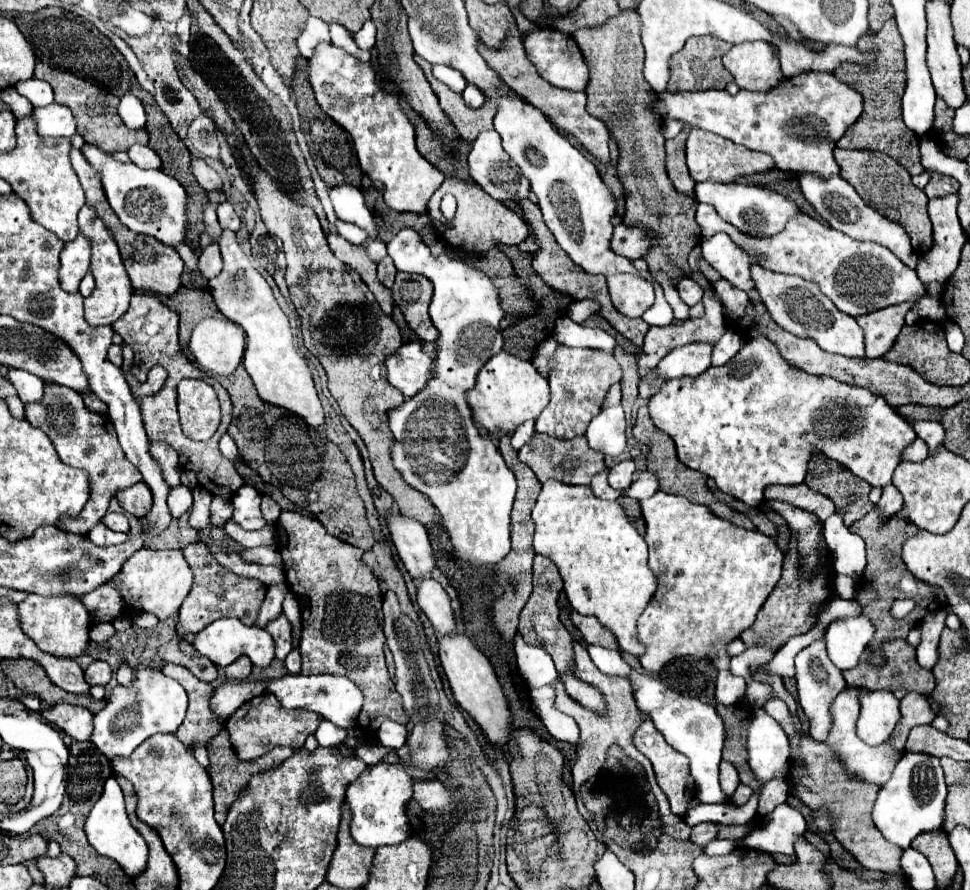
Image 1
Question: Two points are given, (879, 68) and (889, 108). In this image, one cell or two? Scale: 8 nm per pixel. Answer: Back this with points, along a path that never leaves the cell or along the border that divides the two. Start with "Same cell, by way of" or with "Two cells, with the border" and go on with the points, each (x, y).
Same cell, by way of (879, 88)

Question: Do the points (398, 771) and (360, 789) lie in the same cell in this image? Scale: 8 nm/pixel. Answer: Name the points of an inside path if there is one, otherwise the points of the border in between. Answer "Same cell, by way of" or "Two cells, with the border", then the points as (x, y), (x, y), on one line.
Same cell, by way of (360, 793)

